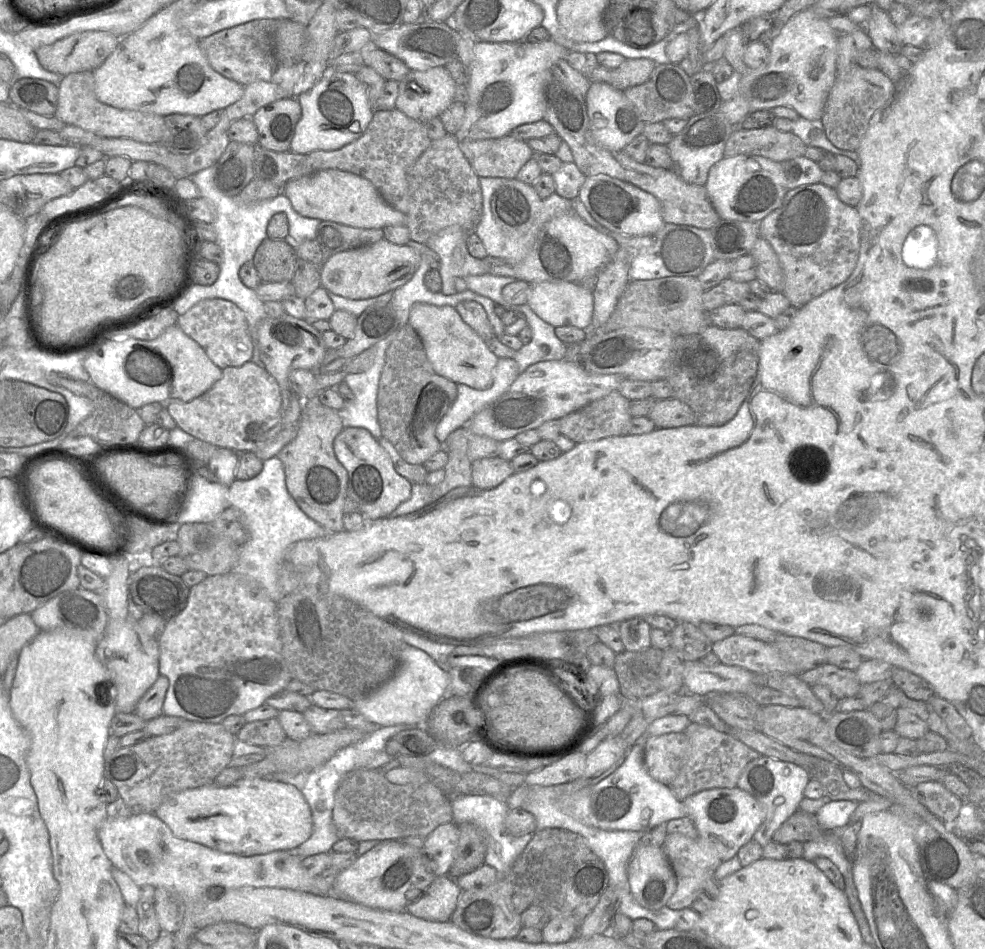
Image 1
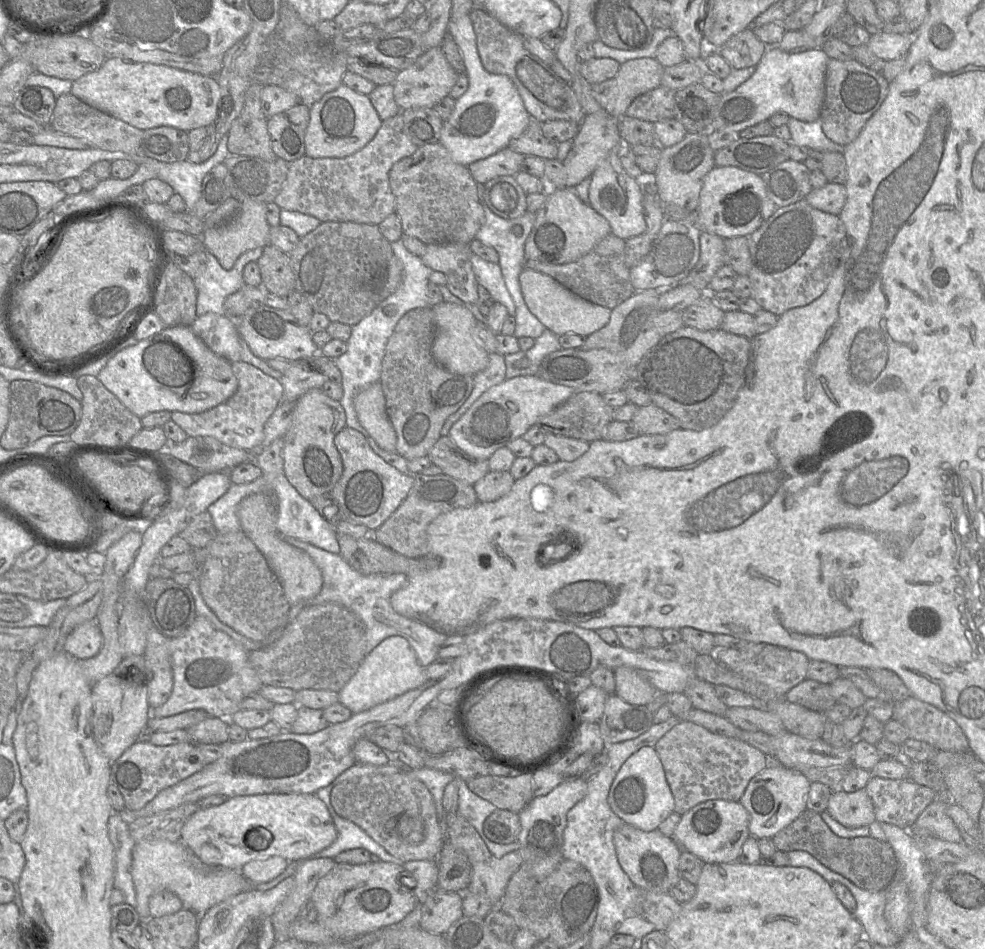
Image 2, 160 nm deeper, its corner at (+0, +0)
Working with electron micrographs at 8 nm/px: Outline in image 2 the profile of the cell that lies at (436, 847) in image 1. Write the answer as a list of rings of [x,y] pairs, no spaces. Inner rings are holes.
[[[438,858],[437,860],[407,861],[403,863],[403,869],[407,876],[406,878],[401,877],[401,884],[404,884],[407,889],[412,889],[419,901],[437,888]],[[410,878],[414,880],[411,881]]]

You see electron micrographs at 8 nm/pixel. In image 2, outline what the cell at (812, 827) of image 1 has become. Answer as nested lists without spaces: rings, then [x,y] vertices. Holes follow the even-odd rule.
[[[806,809],[791,824],[773,838],[777,850],[805,851],[830,870],[841,874],[859,888],[869,892],[884,891],[898,875],[898,861],[888,841],[871,836],[843,838],[836,835],[822,819],[821,814]]]

